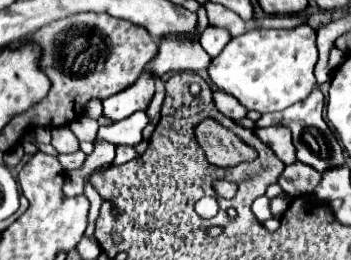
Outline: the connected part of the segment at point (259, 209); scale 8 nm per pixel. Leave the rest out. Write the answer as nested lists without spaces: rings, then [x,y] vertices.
[[[268,196],[256,198],[254,204],[252,204],[252,212],[256,214],[256,218],[258,218],[262,224],[264,224],[266,220],[270,220],[270,218],[278,218],[278,216],[274,216],[274,214],[270,212],[270,198],[268,198]]]

